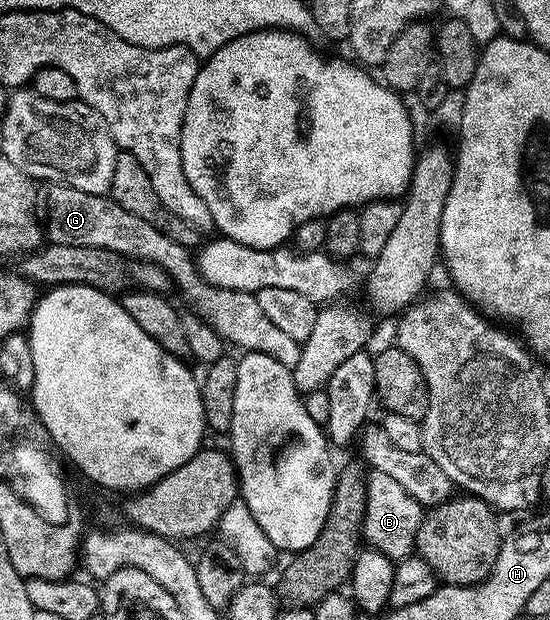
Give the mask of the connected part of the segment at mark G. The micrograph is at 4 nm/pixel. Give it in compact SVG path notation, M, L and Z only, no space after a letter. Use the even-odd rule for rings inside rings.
M50 184L45 195L45 235L50 244L77 245L78 247L97 248L99 251L113 252L115 255L122 255L133 261L157 264L175 282L178 281L180 293L191 303L192 310L200 318L207 320L207 323L219 336L230 346L231 344L241 347L244 352L255 351L265 353L273 357L286 367L293 367L294 362L300 359L300 342L282 332L277 325L270 321L269 317L261 310L261 305L257 304L254 292L221 290L216 284L204 283L198 278L198 264L190 251L190 248L177 245L175 241L161 233L159 229L154 229L149 221L142 220L141 217L134 216L133 213L126 212L125 209L117 205L110 196L84 193L79 189L63 184Z

